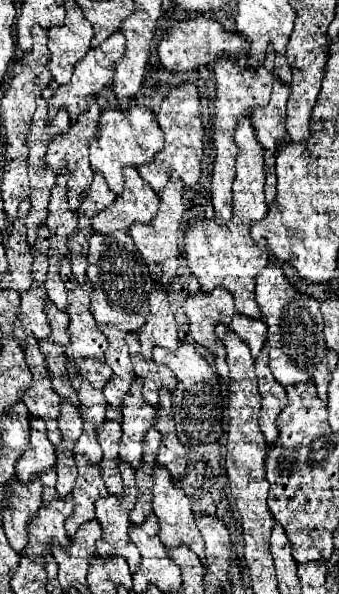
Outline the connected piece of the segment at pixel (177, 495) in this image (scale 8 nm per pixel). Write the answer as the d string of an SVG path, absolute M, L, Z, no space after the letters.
M156 467L154 471L154 487L152 487L152 495L154 495L154 501L152 501L152 509L154 509L154 515L158 517L160 521L160 541L164 543L166 549L176 549L180 545L186 545L188 549L192 549L200 561L204 563L204 541L202 541L202 535L200 535L200 529L196 525L196 519L194 519L194 511L192 511L192 503L190 499L186 497L186 493L182 489L178 489L168 473L168 469L164 467Z

